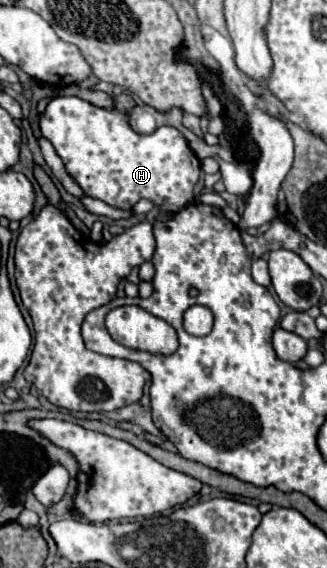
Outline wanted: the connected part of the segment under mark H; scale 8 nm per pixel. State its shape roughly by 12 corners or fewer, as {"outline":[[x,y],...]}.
{"outline":[[56,96],[40,114],[66,172],[120,210],[178,212],[200,160],[184,134],[138,134],[136,102]]}

